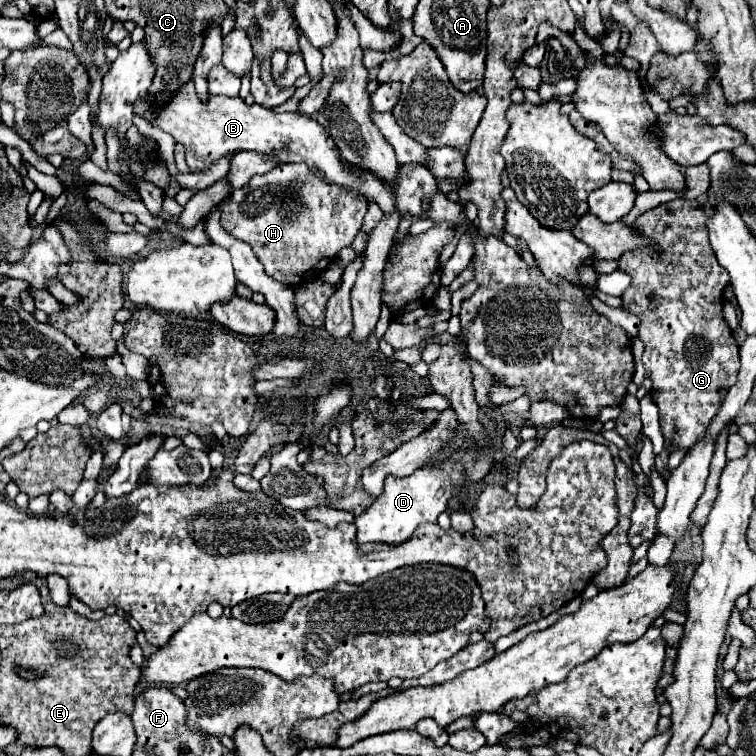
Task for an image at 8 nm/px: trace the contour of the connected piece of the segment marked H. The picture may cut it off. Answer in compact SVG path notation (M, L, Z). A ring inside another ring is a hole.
M280 164L272 172L264 176L252 176L246 186L236 188L234 198L230 196L220 204L220 224L228 234L252 246L268 276L282 284L298 286L310 282L310 276L320 276L334 256L344 246L352 244L362 226L366 210L368 202L360 192L348 186L326 182L320 172L312 172L306 164Z

